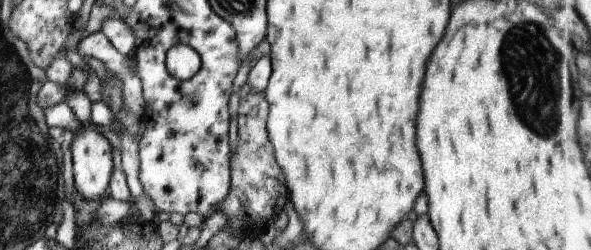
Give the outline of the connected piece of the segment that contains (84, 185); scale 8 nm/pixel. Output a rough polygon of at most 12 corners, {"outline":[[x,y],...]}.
{"outline":[[90,122],[72,142],[75,191],[111,194],[110,142]]}

